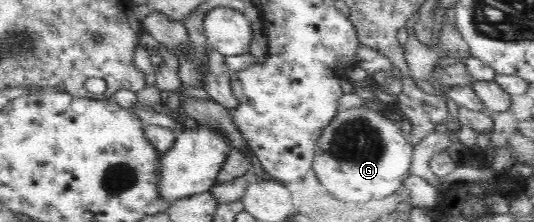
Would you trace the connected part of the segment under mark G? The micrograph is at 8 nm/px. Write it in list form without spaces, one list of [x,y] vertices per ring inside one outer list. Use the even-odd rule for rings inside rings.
[[[357,103],[353,108],[339,110],[333,120],[322,130],[315,149],[312,169],[317,178],[327,190],[343,202],[367,202],[368,200],[383,199],[396,190],[403,188],[403,180],[410,175],[412,152],[414,148],[404,138],[404,133],[398,127],[396,120],[368,107]]]

